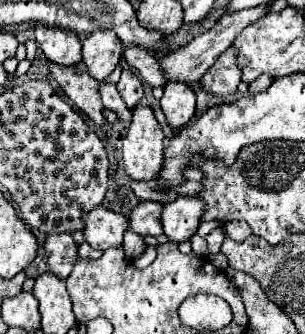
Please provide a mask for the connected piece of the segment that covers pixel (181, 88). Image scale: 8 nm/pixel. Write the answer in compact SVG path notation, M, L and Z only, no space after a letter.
M167 81L163 87L161 109L171 129L181 129L195 115L195 93L187 83Z

